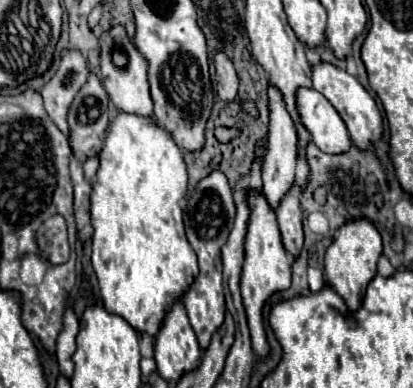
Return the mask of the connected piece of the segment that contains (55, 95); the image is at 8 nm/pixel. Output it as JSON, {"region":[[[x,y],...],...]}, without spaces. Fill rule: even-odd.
{"region":[[[68,50],[62,56],[60,70],[56,72],[56,76],[42,88],[44,108],[66,138],[70,138],[70,126],[66,122],[66,114],[70,110],[76,92],[86,82],[88,72],[90,68],[86,58],[76,50]]]}

